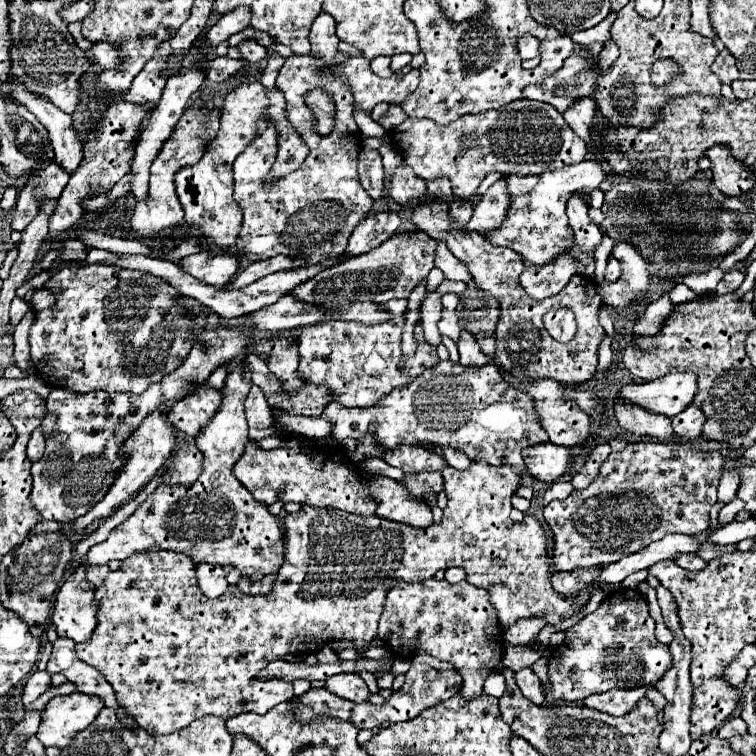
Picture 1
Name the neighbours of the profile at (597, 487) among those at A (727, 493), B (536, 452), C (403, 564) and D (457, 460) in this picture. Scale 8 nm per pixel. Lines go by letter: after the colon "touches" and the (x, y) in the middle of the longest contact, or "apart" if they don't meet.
A: touches (717, 489)
B: apart
C: touches (548, 529)
D: apart

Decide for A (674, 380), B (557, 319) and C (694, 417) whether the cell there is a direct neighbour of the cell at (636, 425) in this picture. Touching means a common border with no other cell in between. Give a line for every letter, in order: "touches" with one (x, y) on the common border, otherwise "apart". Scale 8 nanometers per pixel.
A: touches (642, 408)
B: apart
C: touches (672, 429)

